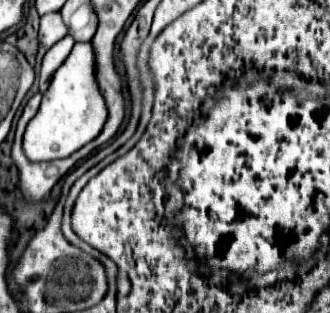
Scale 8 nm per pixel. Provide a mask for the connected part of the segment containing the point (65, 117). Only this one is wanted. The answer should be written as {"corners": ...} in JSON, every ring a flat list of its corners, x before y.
{"corners":[[75,43,65,63,55,71,49,89,43,93,37,115,25,129,23,149,31,161,63,159,93,141,107,121,107,103,95,75,95,53,91,43]]}

